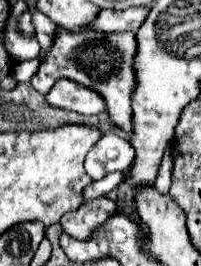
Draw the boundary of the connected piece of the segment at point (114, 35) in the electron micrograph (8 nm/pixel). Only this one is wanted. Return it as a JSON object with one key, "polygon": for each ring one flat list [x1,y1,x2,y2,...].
{"polygon":[[84,28,80,32,62,30,54,36,52,46,48,48,48,54,40,58,38,72,32,76,32,86,46,94,58,78,70,78,82,86,88,86,90,90,96,90,102,98,106,98,106,112,110,120,124,130,126,134,132,134,132,92,136,90,136,70,134,70,134,58,136,58,138,42,134,32,96,32,92,28]]}

